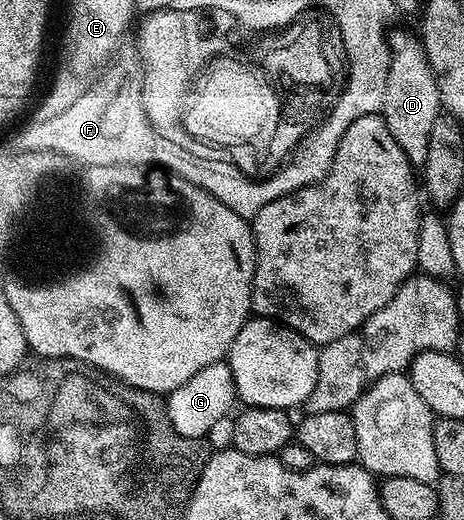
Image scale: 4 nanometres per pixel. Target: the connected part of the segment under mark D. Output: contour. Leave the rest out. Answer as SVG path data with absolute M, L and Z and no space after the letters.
M397 30L388 37L390 59L380 115L387 122L387 130L391 130L391 138L395 138L403 154L407 154L409 163L424 166L431 126L435 126L437 117L443 112L438 84L426 58L425 48L414 33L412 35L405 30Z

